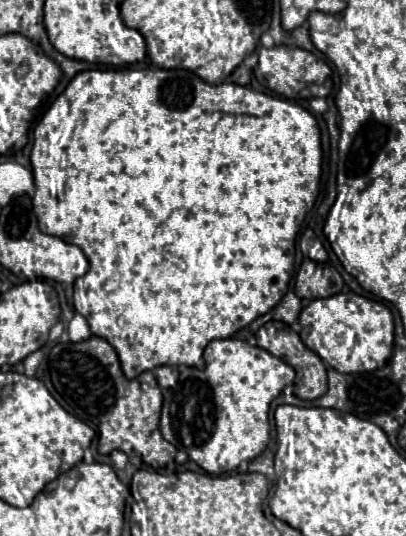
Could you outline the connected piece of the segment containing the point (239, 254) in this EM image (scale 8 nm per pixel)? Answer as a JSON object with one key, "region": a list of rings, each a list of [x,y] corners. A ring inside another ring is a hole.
{"region":[[[150,66],[144,69],[111,68],[106,70],[94,69],[94,71],[82,71],[78,73],[70,85],[64,89],[64,93],[50,105],[50,109],[44,113],[44,117],[40,119],[40,123],[34,129],[34,149],[30,155],[32,161],[32,173],[34,177],[34,185],[36,185],[36,193],[32,196],[33,210],[38,219],[38,227],[42,233],[48,235],[56,235],[60,239],[64,239],[66,243],[78,245],[84,255],[88,257],[90,269],[86,271],[86,275],[78,277],[74,283],[74,309],[86,317],[92,335],[106,339],[118,353],[120,363],[122,363],[122,371],[128,379],[138,377],[142,371],[150,371],[162,365],[188,365],[188,367],[196,367],[196,369],[204,369],[204,359],[202,353],[206,349],[206,345],[214,339],[226,339],[232,337],[236,331],[240,331],[242,327],[250,325],[256,317],[268,313],[288,291],[288,281],[290,281],[290,271],[292,271],[292,263],[294,263],[294,255],[296,255],[296,235],[298,229],[306,217],[306,213],[312,209],[314,199],[318,195],[318,183],[320,183],[320,167],[322,167],[322,147],[320,147],[320,131],[316,125],[316,119],[310,111],[306,111],[304,107],[300,107],[294,100],[288,100],[282,97],[272,97],[262,92],[258,92],[250,86],[236,85],[236,83],[220,83],[220,85],[208,85],[204,83],[196,73],[186,71],[186,69],[166,69]]]}

